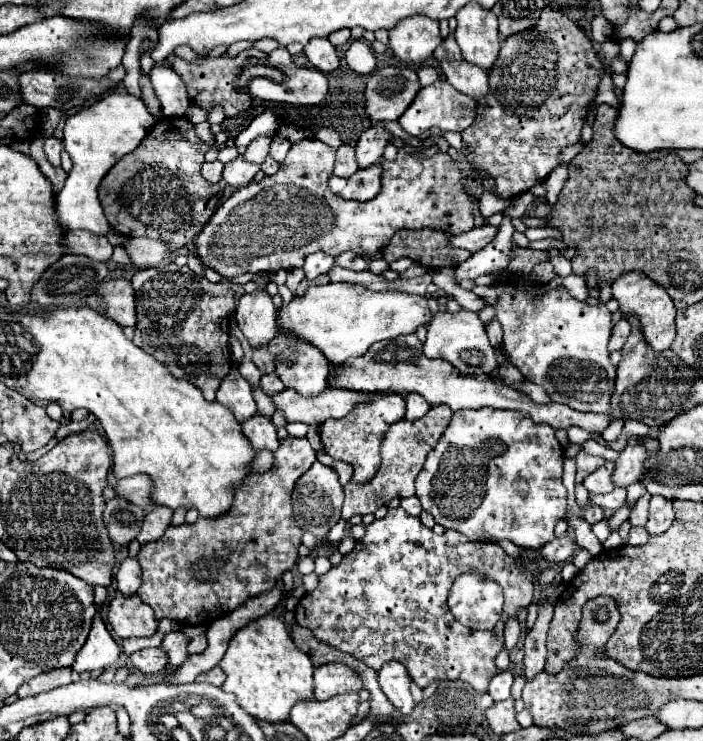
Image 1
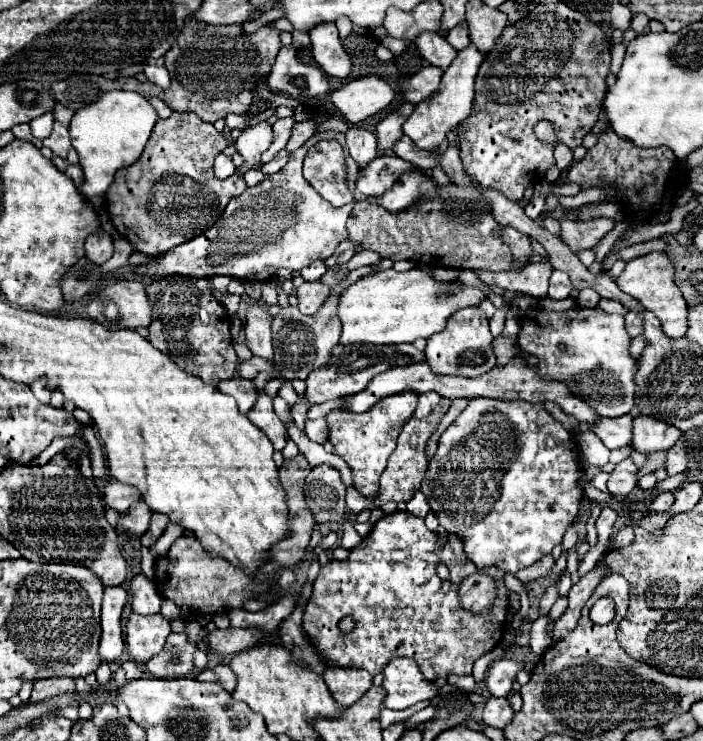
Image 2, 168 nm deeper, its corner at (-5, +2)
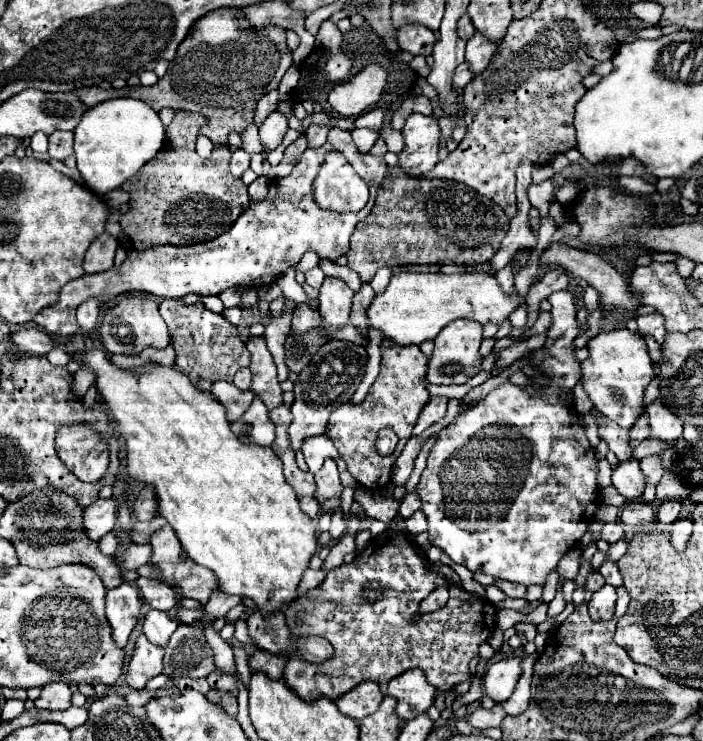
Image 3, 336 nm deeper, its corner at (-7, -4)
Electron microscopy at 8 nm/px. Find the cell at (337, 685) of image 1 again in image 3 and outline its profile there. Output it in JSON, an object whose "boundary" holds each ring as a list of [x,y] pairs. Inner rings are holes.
{"boundary":[[[366,681],[366,683],[360,683],[356,689],[352,689],[350,693],[346,693],[344,697],[340,697],[336,701],[336,707],[350,719],[364,719],[380,707],[382,699],[384,695],[378,689],[378,685],[372,681]]]}

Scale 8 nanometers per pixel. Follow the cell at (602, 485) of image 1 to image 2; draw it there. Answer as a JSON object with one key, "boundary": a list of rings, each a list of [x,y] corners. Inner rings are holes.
{"boundary":[[[628,457],[624,461],[620,461],[614,471],[610,473],[610,479],[608,479],[608,491],[616,497],[626,497],[634,487],[636,487],[636,465],[634,461]]]}

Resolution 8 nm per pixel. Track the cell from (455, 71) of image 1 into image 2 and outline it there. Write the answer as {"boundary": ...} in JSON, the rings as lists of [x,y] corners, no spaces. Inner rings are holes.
{"boundary":[[[422,33],[422,37],[416,39],[416,47],[422,57],[430,61],[430,65],[440,67],[442,71],[446,71],[454,57],[458,57],[458,51],[452,49],[452,45],[440,33]]]}

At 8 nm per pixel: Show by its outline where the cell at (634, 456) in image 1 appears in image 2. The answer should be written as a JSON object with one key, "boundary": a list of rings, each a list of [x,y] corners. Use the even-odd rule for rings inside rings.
{"boundary":[[[636,417],[634,419],[634,439],[632,439],[632,447],[642,453],[654,453],[654,451],[666,451],[670,449],[670,445],[674,445],[678,441],[678,437],[682,435],[682,431],[674,429],[668,423],[662,423],[654,417]]]}

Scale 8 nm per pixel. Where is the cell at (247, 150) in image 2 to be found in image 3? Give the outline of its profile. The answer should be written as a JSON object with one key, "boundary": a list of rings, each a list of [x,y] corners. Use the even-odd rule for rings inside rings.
{"boundary":[[[280,111],[270,113],[268,119],[260,127],[260,139],[262,139],[262,145],[266,147],[266,151],[276,149],[280,145],[280,141],[284,139],[286,131],[288,131],[286,115],[280,113]]]}

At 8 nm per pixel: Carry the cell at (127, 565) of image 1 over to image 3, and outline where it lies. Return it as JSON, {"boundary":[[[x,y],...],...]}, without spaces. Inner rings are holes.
{"boundary":[[[150,609],[146,619],[144,619],[144,635],[146,639],[150,639],[150,643],[158,645],[158,647],[166,647],[170,635],[176,631],[178,623],[174,619],[168,617],[166,611],[158,611],[158,609]]]}

